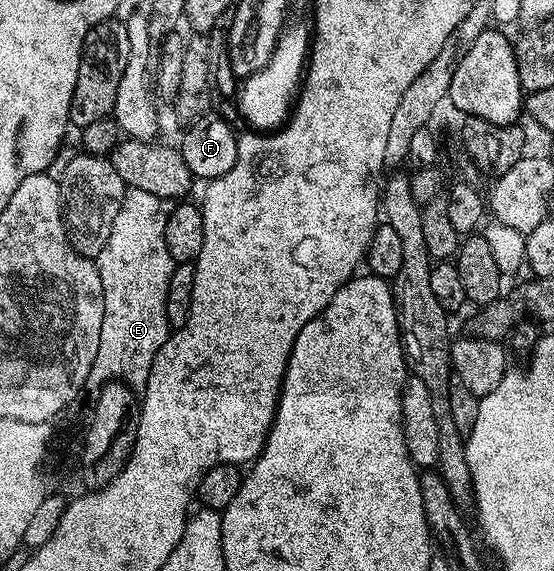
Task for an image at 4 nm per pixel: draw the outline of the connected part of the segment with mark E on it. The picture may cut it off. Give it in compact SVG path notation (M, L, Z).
M137 189L133 195L134 197L124 197L121 201L121 209L117 209L117 217L113 217L113 233L109 233L109 241L105 249L101 249L97 260L101 273L101 289L105 297L105 317L101 321L101 341L97 345L97 357L93 357L93 369L87 378L87 387L91 389L104 387L112 381L122 381L132 391L142 392L149 381L153 357L157 357L169 334L165 297L169 289L169 277L175 272L177 264L165 245L165 221L169 221L173 203L170 199L145 193L145 189Z

